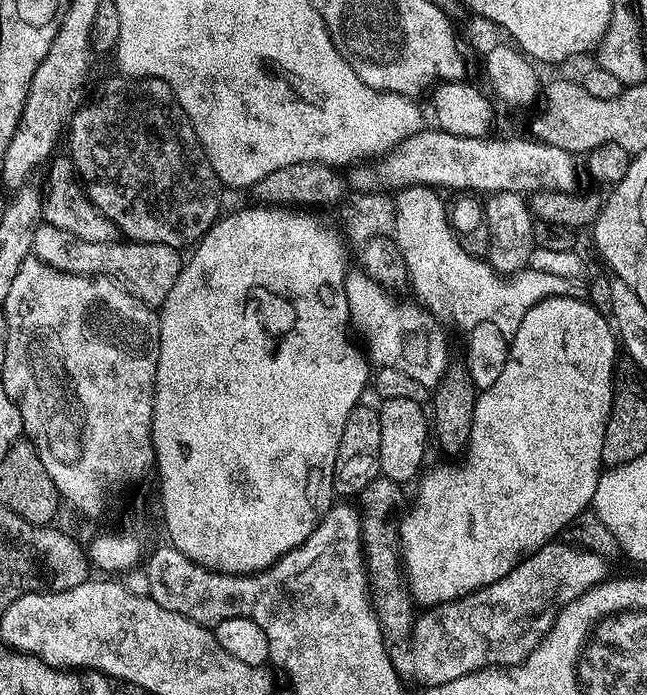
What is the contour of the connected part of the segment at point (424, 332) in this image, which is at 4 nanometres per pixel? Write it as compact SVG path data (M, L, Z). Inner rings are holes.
M367 278L349 279L346 296L351 323L362 328L368 339L366 352L371 363L380 368L397 368L410 374L410 378L418 378L422 386L438 389L450 367L448 340L440 322L419 307L400 310L388 292Z

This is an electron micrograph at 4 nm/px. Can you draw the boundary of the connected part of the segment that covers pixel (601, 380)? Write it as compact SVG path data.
M551 296L546 298L542 302L538 302L530 310L526 310L526 318L522 318L522 326L518 326L518 330L510 338L508 346L508 361L506 366L502 369L502 374L498 377L498 382L494 382L494 386L483 389L476 397L476 405L474 406L474 426L472 427L472 433L470 434L470 442L468 443L468 450L464 462L466 464L462 468L436 468L428 477L425 475L423 479L419 481L420 484L420 497L416 500L416 505L408 512L408 517L404 520L404 525L399 525L398 531L402 541L402 563L404 565L407 575L410 577L410 587L412 590L412 597L419 605L422 605L425 609L434 608L438 604L445 604L451 600L460 600L463 596L468 596L472 592L477 592L480 588L490 586L494 582L498 582L502 578L506 578L510 574L510 570L514 570L516 565L520 561L524 560L530 554L534 554L542 546L553 543L557 539L556 536L565 531L568 527L568 523L574 518L578 518L578 514L589 511L592 499L594 498L594 490L598 486L600 481L600 474L602 471L602 465L600 459L602 458L602 442L604 441L604 435L606 434L606 426L608 425L608 419L612 414L612 397L614 395L614 381L616 376L616 352L618 353L618 337L610 323L609 317L605 313L600 312L598 309L589 303L587 299L579 300L578 298L570 298L569 296Z

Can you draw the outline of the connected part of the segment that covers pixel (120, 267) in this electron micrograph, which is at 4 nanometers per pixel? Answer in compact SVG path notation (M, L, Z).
M45 222L37 224L34 230L32 250L41 262L60 272L65 272L67 268L116 268L113 280L122 282L123 287L136 299L153 310L159 309L166 302L170 290L174 290L174 282L178 282L182 267L181 253L165 244L80 241L74 234Z

